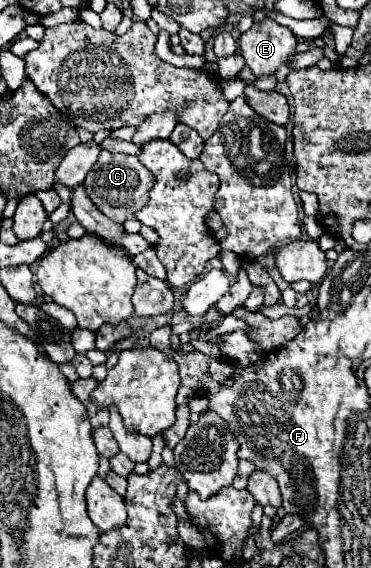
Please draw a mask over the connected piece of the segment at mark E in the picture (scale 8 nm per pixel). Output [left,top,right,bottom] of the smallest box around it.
[239,18,295,76]

